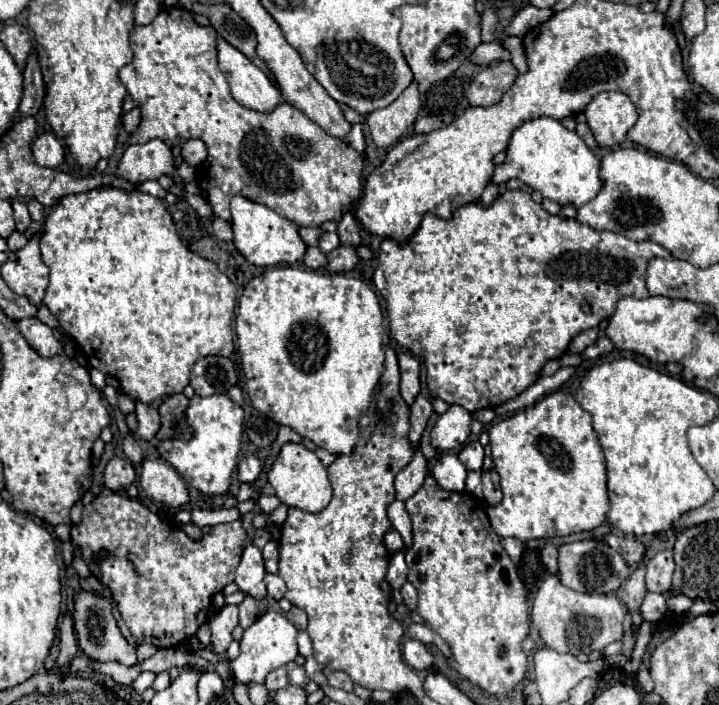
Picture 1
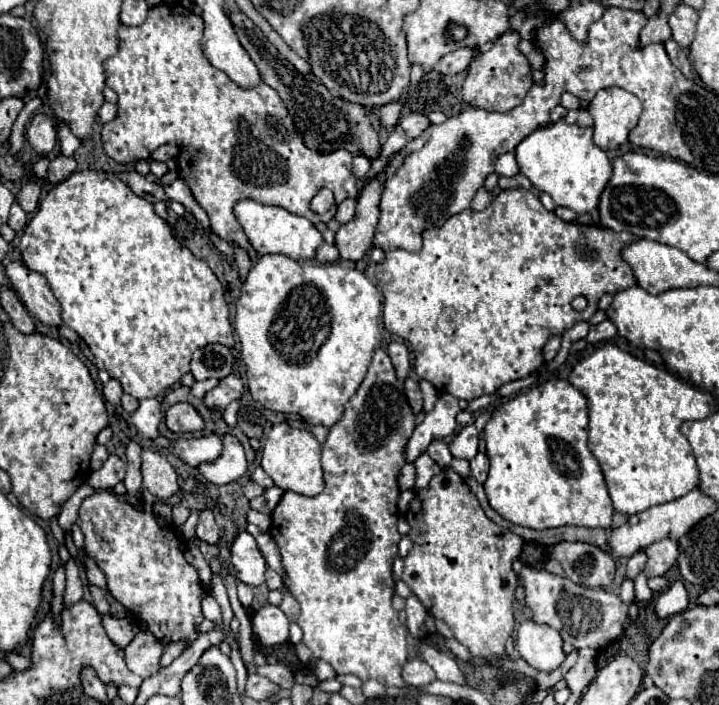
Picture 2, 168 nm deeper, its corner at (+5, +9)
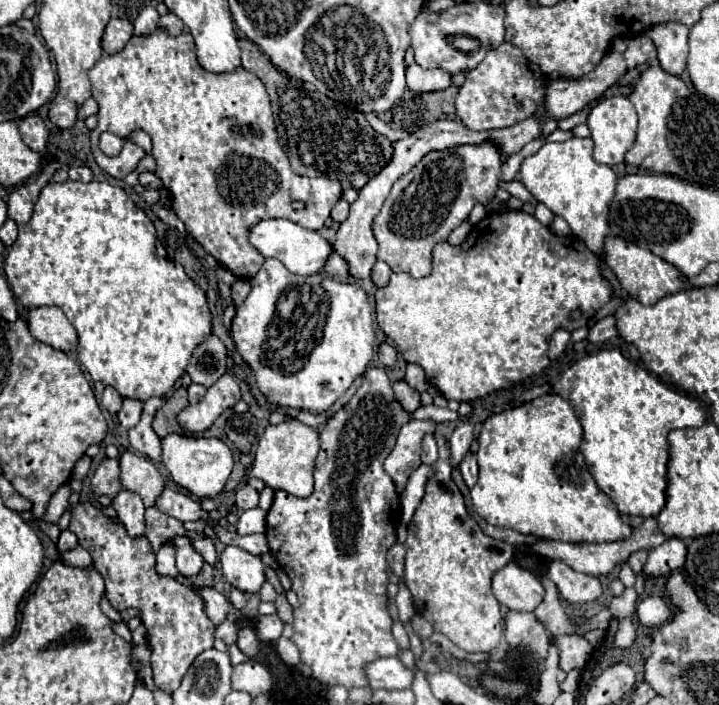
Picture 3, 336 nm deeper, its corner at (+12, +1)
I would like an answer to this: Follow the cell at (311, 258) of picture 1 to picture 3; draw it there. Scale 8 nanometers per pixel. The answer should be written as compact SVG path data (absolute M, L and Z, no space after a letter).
M332 253L332 257L328 257L328 261L324 263L324 271L330 277L342 277L342 279L348 277L348 265L338 253Z

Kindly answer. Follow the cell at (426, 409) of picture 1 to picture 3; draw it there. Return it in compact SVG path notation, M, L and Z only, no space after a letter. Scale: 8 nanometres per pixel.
M406 381L394 383L394 395L396 395L396 401L398 401L408 413L414 413L414 411L420 407L420 393L414 391L412 387L408 387Z

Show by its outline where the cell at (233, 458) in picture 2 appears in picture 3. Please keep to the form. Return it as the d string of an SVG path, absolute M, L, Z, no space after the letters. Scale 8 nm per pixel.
M168 435L162 439L162 463L170 471L170 477L196 497L216 497L224 491L226 481L232 473L234 459L230 447L214 437L184 437L184 435Z

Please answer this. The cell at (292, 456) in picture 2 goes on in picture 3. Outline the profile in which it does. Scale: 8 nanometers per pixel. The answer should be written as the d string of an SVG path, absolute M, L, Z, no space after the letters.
M288 419L280 425L270 425L258 439L258 449L254 455L252 477L262 479L274 491L286 491L296 497L310 497L314 491L314 459L318 455L320 441L318 431L302 425L296 419Z

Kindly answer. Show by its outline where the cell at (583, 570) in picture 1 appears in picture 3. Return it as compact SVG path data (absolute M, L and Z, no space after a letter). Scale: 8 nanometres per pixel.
M550 561L548 577L558 585L560 595L570 603L588 603L596 601L602 595L598 577L578 573L564 561Z

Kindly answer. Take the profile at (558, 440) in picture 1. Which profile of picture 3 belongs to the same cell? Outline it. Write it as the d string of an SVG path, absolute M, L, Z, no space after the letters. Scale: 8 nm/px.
M548 393L492 415L484 421L478 443L480 477L472 487L472 505L486 523L566 543L616 541L632 533L586 469L580 453L582 425L560 395Z

